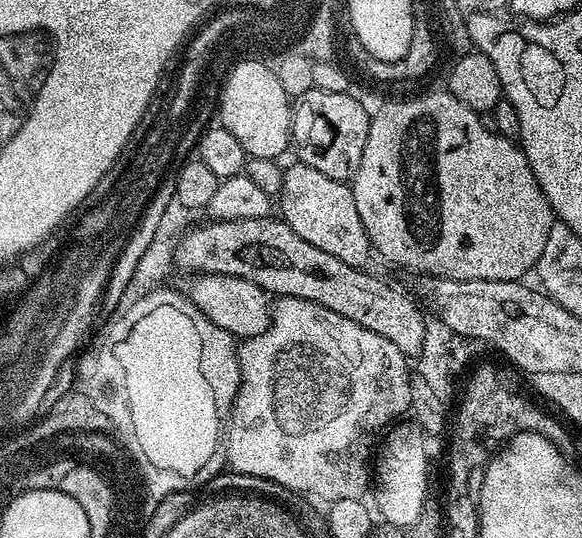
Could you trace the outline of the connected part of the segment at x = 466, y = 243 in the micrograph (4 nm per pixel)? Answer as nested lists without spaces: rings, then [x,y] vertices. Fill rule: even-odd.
[[[443,88],[436,94],[423,94],[420,98],[409,99],[408,102],[391,102],[388,106],[381,107],[376,114],[374,111],[370,115],[371,127],[365,140],[365,152],[361,156],[361,168],[357,168],[350,188],[357,204],[357,216],[361,216],[361,224],[365,224],[365,232],[376,255],[380,254],[385,261],[392,262],[395,266],[404,266],[407,272],[435,274],[438,278],[450,279],[453,282],[518,282],[524,277],[522,274],[530,275],[536,269],[553,221],[551,205],[545,192],[541,192],[541,184],[537,184],[537,176],[533,176],[533,168],[529,168],[529,160],[523,155],[522,149],[512,139],[501,137],[486,121],[483,123],[479,118],[482,117],[476,111],[461,104],[461,100],[457,100]]]

